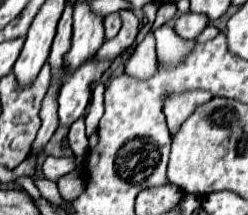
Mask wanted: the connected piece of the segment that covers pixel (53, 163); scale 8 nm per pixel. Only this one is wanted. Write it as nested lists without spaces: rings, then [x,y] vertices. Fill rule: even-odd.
[[[48,155],[44,165],[42,165],[44,175],[52,181],[58,181],[62,175],[74,170],[77,170],[77,165],[73,157],[52,157],[52,155]]]

